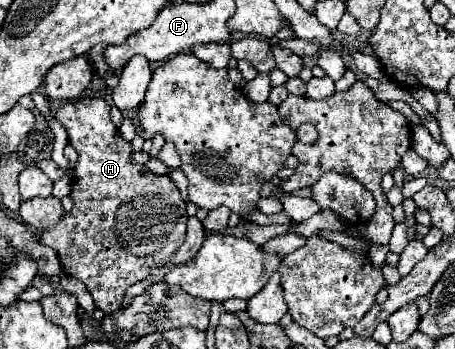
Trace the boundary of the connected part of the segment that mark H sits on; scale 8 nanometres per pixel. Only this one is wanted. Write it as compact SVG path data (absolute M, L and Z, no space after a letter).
M103 98L67 100L55 112L69 134L69 144L79 154L71 188L75 206L53 226L53 232L43 232L39 240L65 260L63 272L79 278L105 314L121 308L131 284L169 262L185 240L189 218L169 176L155 176L143 164L131 162L131 144L121 138L109 114L111 106Z

